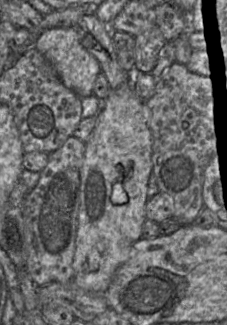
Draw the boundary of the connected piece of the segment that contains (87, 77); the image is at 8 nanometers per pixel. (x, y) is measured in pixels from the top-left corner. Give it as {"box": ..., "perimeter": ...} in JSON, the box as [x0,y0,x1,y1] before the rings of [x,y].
{"box":[35,25,101,98],"perimeter":[[[76,25],[74,28],[51,28],[42,32],[35,43],[35,48],[51,64],[61,82],[80,98],[93,94],[93,87],[97,75],[101,72],[98,60],[89,53],[80,41],[82,29]]]}

